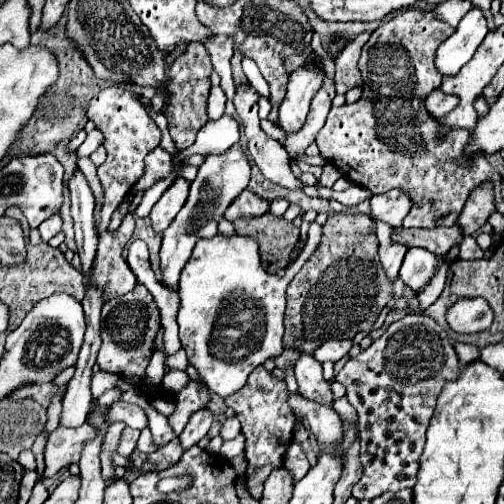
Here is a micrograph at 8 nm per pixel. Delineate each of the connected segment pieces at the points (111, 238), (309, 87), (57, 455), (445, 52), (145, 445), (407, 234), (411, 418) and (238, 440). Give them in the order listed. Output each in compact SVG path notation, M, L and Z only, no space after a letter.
M127 214L117 232L102 232L99 235L98 250L93 264L93 280L105 290L105 300L129 292L137 280L123 260L123 248L133 238L135 218Z
M305 64L303 68L299 68L291 74L289 86L287 86L287 96L279 104L279 116L277 116L277 126L285 134L295 134L303 128L311 98L321 88L321 80L323 80L323 76L321 76L319 68L317 66L311 68L311 64L309 64L309 68Z
M88 422L74 428L58 427L47 438L45 446L45 478L53 478L59 470L77 464L83 444L97 432Z
M479 8L463 16L455 32L439 44L435 54L435 68L441 76L455 76L471 58L477 46L487 36L487 20Z
M145 428L145 430L141 430L141 436L139 436L139 440L137 440L136 448L143 453L152 453L157 451L158 448L154 444L152 434L147 430L147 428Z
M439 226L439 228L429 228L429 230L399 228L393 238L399 242L403 242L403 238L409 238L411 246L419 246L419 248L425 248L425 250L437 254L437 256L443 256L449 252L449 248L453 244L457 244L457 238L461 238L461 230L459 230L459 226L451 226L451 228Z
M405 316L403 320L393 322L387 326L383 336L379 336L367 350L349 358L343 370L335 376L347 388L347 400L357 410L359 416L359 434L361 434L361 464L363 476L353 488L353 496L357 500L373 500L383 492L397 492L403 488L413 488L417 470L419 470L419 456L425 448L425 432L429 420L433 416L437 396L441 388L449 380L457 380L461 370L459 356L449 340L449 334L429 316Z
M239 434L236 438L224 441L223 446L220 450L220 455L224 458L231 460L235 456L240 455L244 452L245 438L243 434Z

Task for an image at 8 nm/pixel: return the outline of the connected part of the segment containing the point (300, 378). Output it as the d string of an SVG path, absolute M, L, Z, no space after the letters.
M301 354L297 364L295 364L295 378L299 382L299 394L307 396L307 400L313 400L317 404L331 406L333 404L333 394L329 388L329 382L323 380L321 372L321 362L317 362L309 354Z

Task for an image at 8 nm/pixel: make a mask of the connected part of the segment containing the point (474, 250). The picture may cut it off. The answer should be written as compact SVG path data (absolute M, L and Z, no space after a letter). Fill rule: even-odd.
M465 236L461 240L461 260L475 260L475 258L483 258L484 251L477 246L473 236Z

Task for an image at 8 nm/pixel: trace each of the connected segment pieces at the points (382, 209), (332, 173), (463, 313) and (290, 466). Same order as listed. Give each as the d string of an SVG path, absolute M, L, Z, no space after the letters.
M391 190L371 198L371 216L395 228L401 226L409 208L411 208L411 200L403 190Z
M327 162L327 164L323 166L323 174L321 174L321 178L319 178L319 184L325 184L325 186L327 186L327 184L335 184L335 180L337 180L339 176L341 176L341 172L339 172L333 164Z
M483 298L459 300L447 310L447 322L455 332L473 334L489 328L489 324L493 322L493 312Z
M293 442L289 448L287 448L287 454L285 454L285 468L289 470L293 482L299 480L301 476L305 476L305 472L311 468L307 458L305 458L305 452L301 450L301 446L297 442Z

